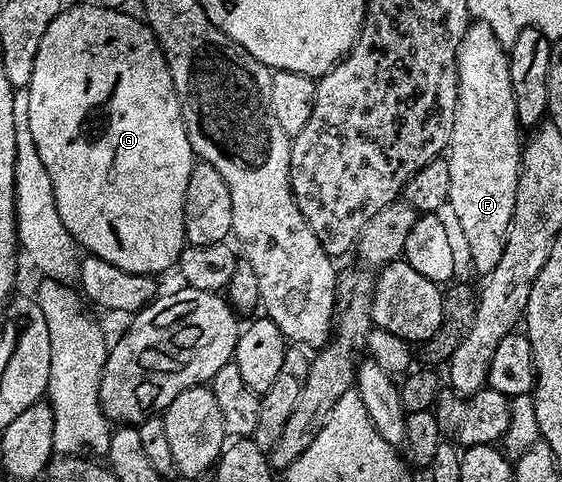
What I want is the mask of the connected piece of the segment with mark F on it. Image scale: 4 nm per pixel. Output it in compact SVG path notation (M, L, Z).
M479 22L469 23L456 48L456 109L446 149L450 172L447 207L456 215L468 256L480 274L487 274L502 258L520 177L522 125L516 119L509 59L490 26Z

